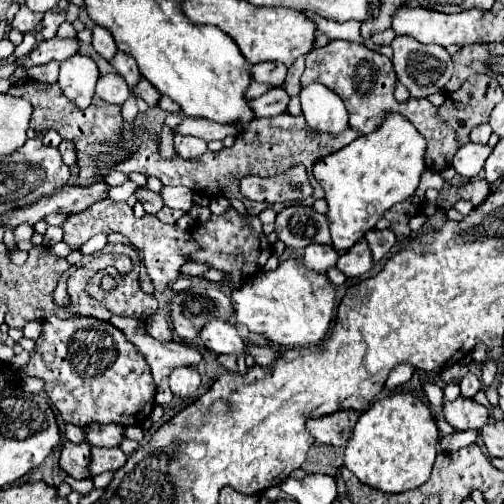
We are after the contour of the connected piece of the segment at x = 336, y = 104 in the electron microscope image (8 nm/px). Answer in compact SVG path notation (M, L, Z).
M308 84L300 92L302 114L312 130L338 134L348 128L348 112L336 92L322 84Z

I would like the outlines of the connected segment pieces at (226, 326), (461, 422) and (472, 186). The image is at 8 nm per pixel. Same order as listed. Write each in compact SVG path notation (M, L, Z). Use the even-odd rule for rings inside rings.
M210 320L208 324L204 324L204 328L200 330L200 340L204 342L204 346L216 354L238 354L237 372L245 374L248 370L244 364L244 342L236 330L234 324L224 322L224 320Z
M456 398L454 402L444 402L444 414L454 430L480 430L488 422L488 410L468 398Z
M472 180L472 182L462 184L462 186L456 190L456 196L458 196L460 200L470 200L474 206L482 204L488 194L490 194L490 186L486 184L486 180Z

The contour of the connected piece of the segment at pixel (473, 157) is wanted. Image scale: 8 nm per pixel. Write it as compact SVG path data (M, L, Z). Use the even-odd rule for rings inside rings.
M468 142L464 146L460 146L460 150L454 156L452 166L456 168L456 172L462 178L476 178L478 172L484 168L486 158L490 156L492 148L488 144L476 144L476 142Z

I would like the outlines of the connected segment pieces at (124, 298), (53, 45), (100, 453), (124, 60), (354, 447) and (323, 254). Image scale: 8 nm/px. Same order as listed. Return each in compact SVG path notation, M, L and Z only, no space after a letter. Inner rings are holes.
M122 244L108 245L107 249L114 253L126 253L130 257L133 269L128 276L118 274L114 267L108 267L100 270L88 281L86 291L98 302L106 306L112 314L118 316L130 316L136 320L146 320L152 316L158 308L158 302L154 296L148 296L140 290L139 271L141 260L134 249ZM104 275L111 275L116 280L116 288L105 292L102 288L102 278Z
M58 36L50 38L50 40L44 40L40 42L30 58L34 64L48 64L50 60L58 60L58 62L64 62L68 56L74 56L78 52L78 40L72 38L72 40L62 40Z
M120 446L116 448L92 448L92 462L90 462L90 472L92 476L112 470L116 472L126 464L126 454L122 452Z
M116 52L116 56L110 60L110 64L114 66L114 70L128 82L130 88L136 86L136 82L142 78L136 60L132 60L132 56L124 54L124 52Z
M396 392L376 400L358 418L344 452L344 464L366 486L398 494L422 486L438 452L438 428L430 408L410 392Z
M308 244L304 250L304 266L312 272L324 274L328 268L336 266L338 252L332 246L322 246L322 244Z

